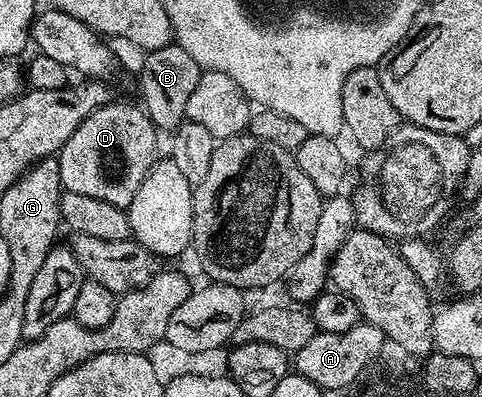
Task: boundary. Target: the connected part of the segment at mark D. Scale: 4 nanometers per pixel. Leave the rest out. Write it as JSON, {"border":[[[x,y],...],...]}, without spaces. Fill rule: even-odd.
{"border":[[[112,101],[99,107],[77,125],[73,137],[59,150],[59,176],[64,191],[85,193],[85,197],[97,197],[97,201],[109,201],[109,205],[126,209],[157,161],[155,134],[157,128],[142,106]]]}

